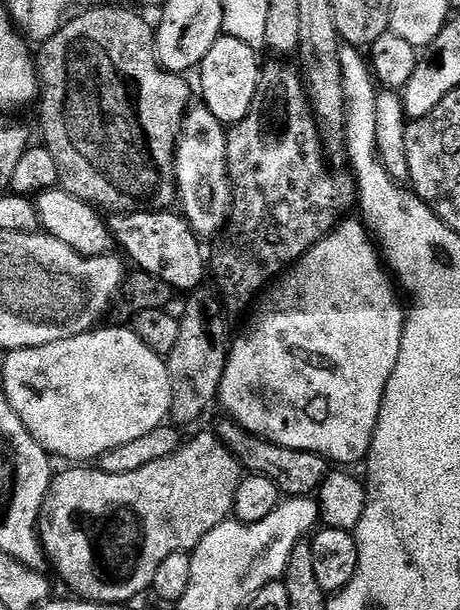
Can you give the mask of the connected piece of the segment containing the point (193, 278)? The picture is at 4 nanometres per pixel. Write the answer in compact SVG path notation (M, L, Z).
M174 211L160 213L120 213L109 218L108 224L115 242L122 244L122 249L135 261L137 268L144 273L159 277L174 291L199 288L202 276L207 276L208 265L202 262L200 238L190 228L185 216Z

